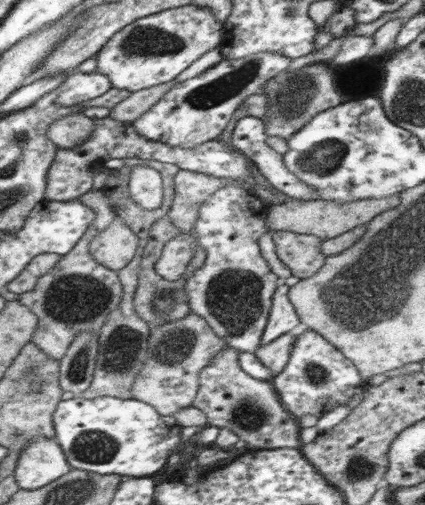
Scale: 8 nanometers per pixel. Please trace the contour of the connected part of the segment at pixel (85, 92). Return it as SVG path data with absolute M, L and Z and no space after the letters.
M72 72L58 88L56 88L56 102L60 106L74 106L80 102L88 102L92 98L102 96L112 88L108 76L94 72Z

